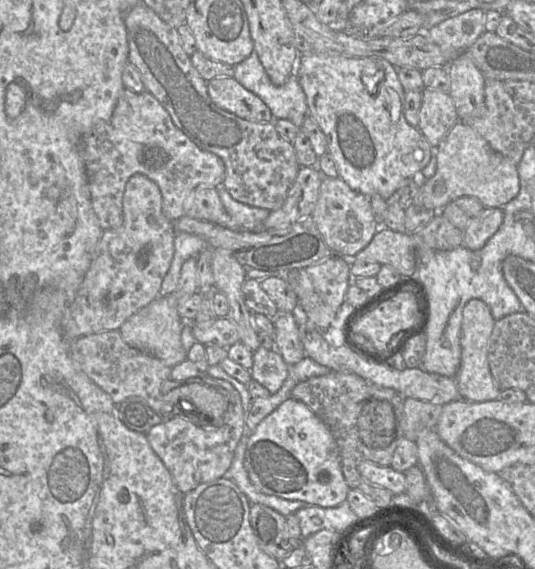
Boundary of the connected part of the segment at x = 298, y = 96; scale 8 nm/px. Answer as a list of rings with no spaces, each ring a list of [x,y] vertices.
[[[255,52],[234,65],[233,78],[260,98],[269,107],[274,119],[286,119],[300,126],[308,116],[306,96],[297,76],[291,75],[284,84],[274,85]]]

